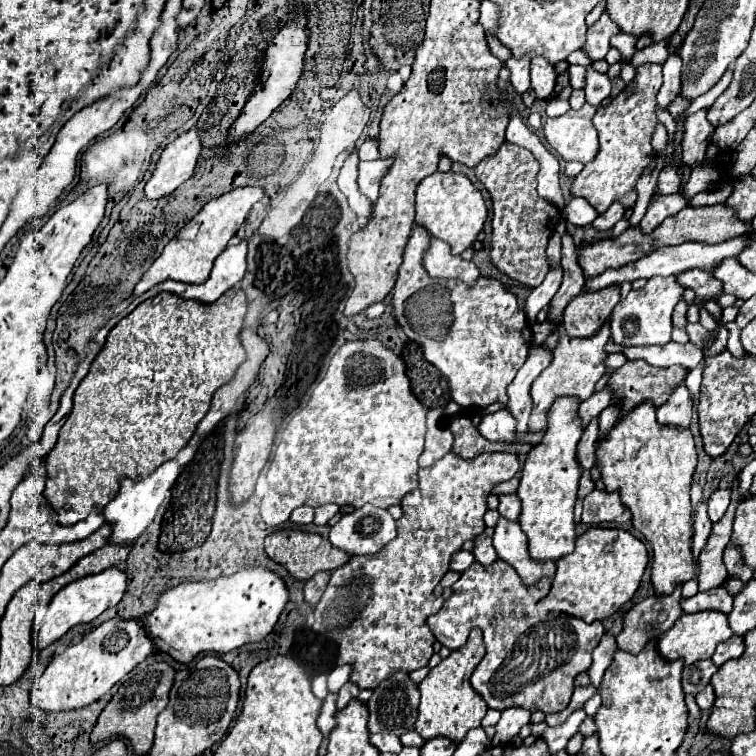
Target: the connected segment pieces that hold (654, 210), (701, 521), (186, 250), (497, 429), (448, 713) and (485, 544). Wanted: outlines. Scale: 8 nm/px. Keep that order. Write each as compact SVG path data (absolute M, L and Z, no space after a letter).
M656 193L652 197L652 201L648 203L646 215L642 217L640 225L642 229L646 229L646 233L650 233L654 227L658 227L666 217L678 213L680 209L684 209L688 205L688 201L680 195L680 193L672 193L672 195L662 195Z
M698 503L696 505L696 519L694 519L694 541L692 541L692 557L694 557L694 565L698 563L700 551L706 547L710 531L712 531L712 523L706 515L706 503Z
M238 187L238 189L222 193L220 197L208 201L200 209L200 213L188 225L184 225L178 231L178 235L164 247L162 255L152 263L152 267L138 281L134 295L140 295L166 279L174 279L174 281L182 281L182 283L204 283L210 275L214 259L226 249L228 241L236 235L240 225L246 221L252 205L256 201L260 201L262 197L264 197L262 187Z
M500 409L496 413L488 413L482 417L482 423L478 427L480 435L484 435L488 441L502 441L502 443L530 443L536 445L542 441L544 431L516 431L516 421L508 413L508 409Z
M474 627L470 631L470 637L464 647L452 651L446 659L442 659L426 679L418 685L420 687L420 707L418 707L418 721L416 721L416 731L428 741L432 737L444 735L456 743L460 743L466 733L474 727L480 727L482 717L488 711L488 705L478 699L478 693L470 689L470 675L476 669L476 665L484 657L484 643L482 643L482 631Z
M486 527L484 529L484 533L482 535L478 535L476 537L476 547L474 547L474 557L476 557L476 561L480 561L482 565L490 565L494 559L498 559L498 555L494 553L494 547L490 545L490 537L492 537L492 529L490 527Z

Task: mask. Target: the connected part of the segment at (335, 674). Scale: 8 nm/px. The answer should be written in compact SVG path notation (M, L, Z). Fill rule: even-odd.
M350 665L334 667L334 671L328 675L328 689L330 689L330 693L336 693L348 679L350 679Z

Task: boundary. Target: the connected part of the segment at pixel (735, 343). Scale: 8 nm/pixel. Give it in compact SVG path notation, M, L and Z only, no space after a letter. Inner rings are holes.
M728 323L726 325L730 329L730 337L728 337L728 345L726 349L734 355L734 357L746 357L746 351L740 342L741 328L736 323Z

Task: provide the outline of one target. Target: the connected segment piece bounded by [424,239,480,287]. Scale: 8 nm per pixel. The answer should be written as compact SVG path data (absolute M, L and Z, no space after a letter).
M440 239L430 241L430 247L424 253L424 267L430 277L458 279L464 281L464 285L468 287L474 285L474 281L478 281L480 277L480 271L474 261L466 261L460 255L452 255L450 247Z

